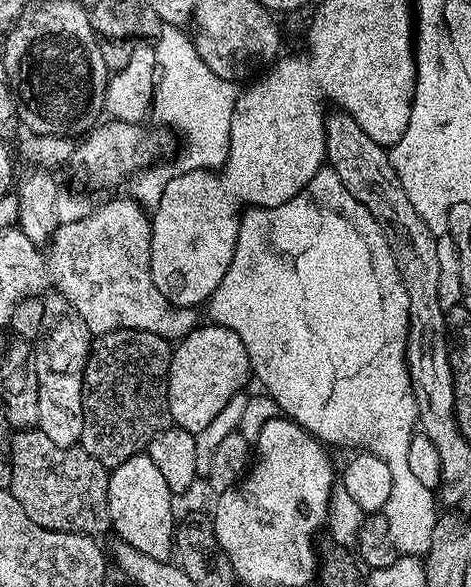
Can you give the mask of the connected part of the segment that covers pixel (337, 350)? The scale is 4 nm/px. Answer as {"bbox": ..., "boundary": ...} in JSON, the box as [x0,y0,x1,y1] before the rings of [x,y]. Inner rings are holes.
{"bbox":[209,167,440,557],"boundary":[[[322,167],[314,175],[312,182],[308,182],[308,186],[304,186],[304,190],[300,190],[300,194],[296,194],[288,202],[271,208],[247,207],[243,211],[238,222],[236,250],[232,254],[228,274],[224,274],[218,292],[222,300],[213,301],[214,309],[211,310],[209,319],[232,330],[240,338],[240,342],[244,342],[253,379],[262,383],[261,391],[274,400],[281,415],[295,420],[305,432],[311,432],[317,440],[321,440],[323,445],[352,444],[354,449],[368,451],[376,458],[388,462],[388,470],[392,470],[392,494],[388,498],[384,514],[388,518],[392,542],[396,542],[396,550],[401,555],[425,557],[429,553],[432,530],[438,525],[440,513],[434,505],[435,493],[428,486],[424,486],[424,482],[420,482],[420,478],[412,474],[412,466],[408,466],[408,450],[419,427],[418,403],[414,397],[412,382],[406,377],[402,367],[403,332],[406,326],[405,302],[408,299],[408,290],[404,290],[404,282],[396,270],[390,247],[382,239],[382,231],[372,214],[368,214],[365,206],[347,194],[344,182],[330,167]]]}

